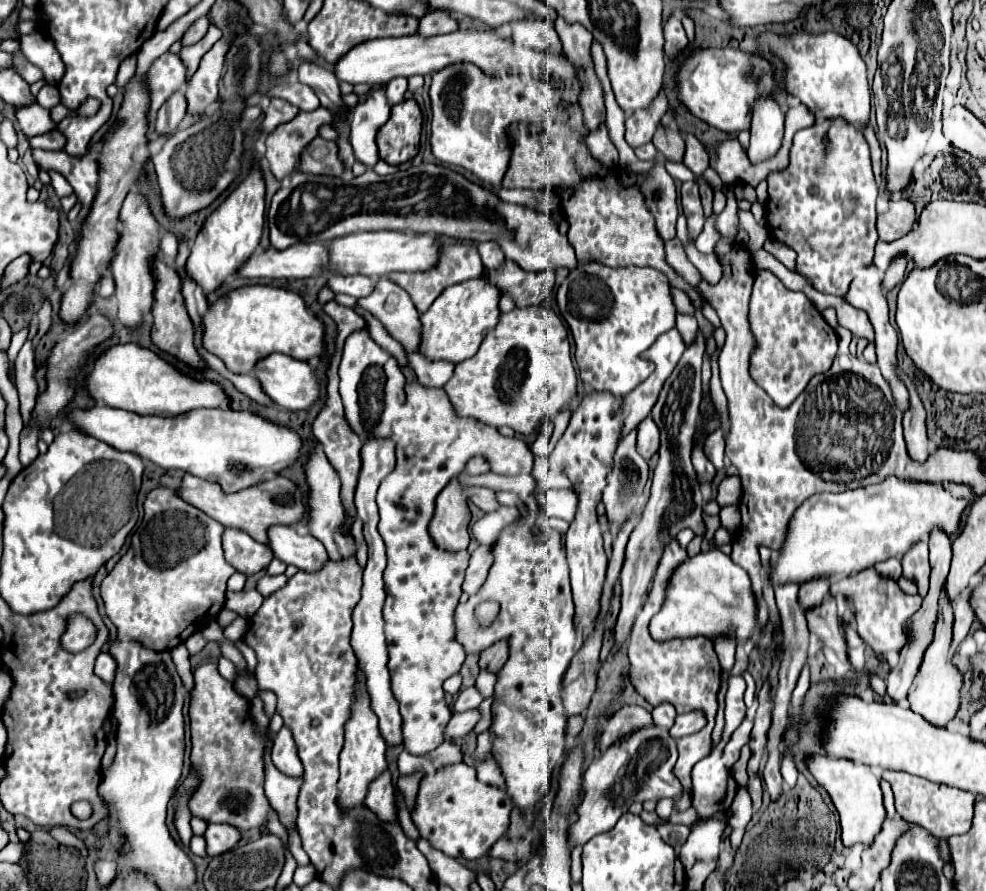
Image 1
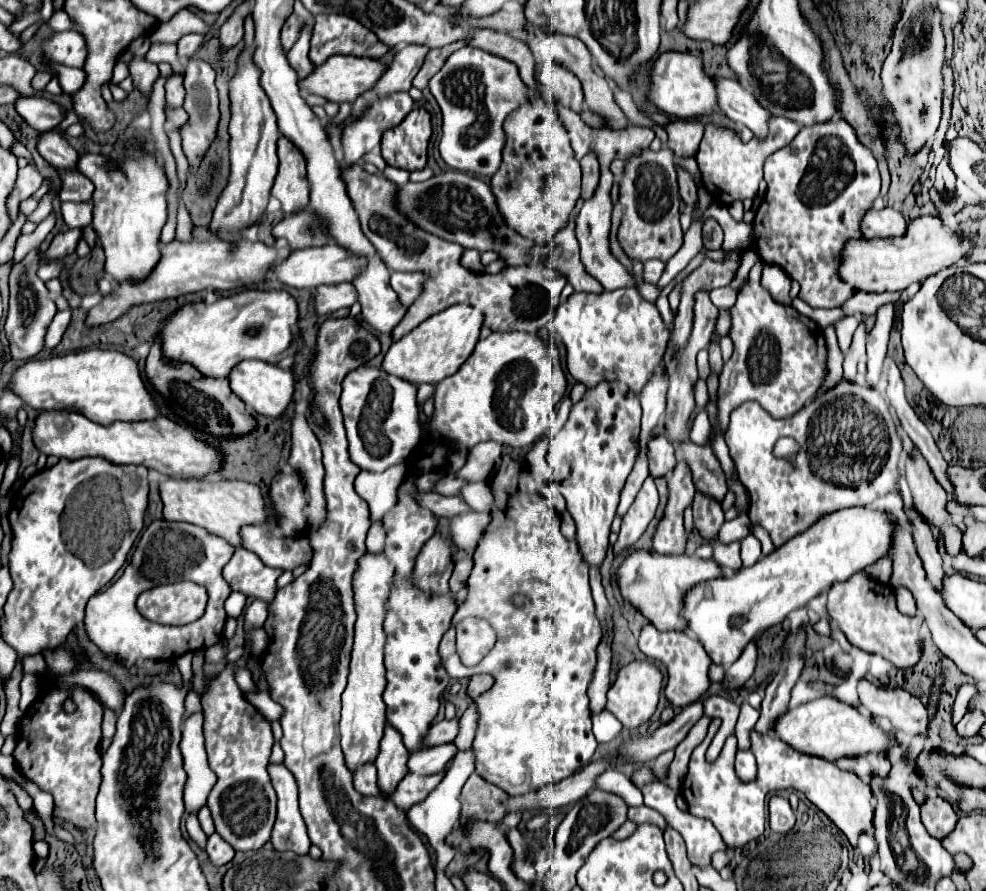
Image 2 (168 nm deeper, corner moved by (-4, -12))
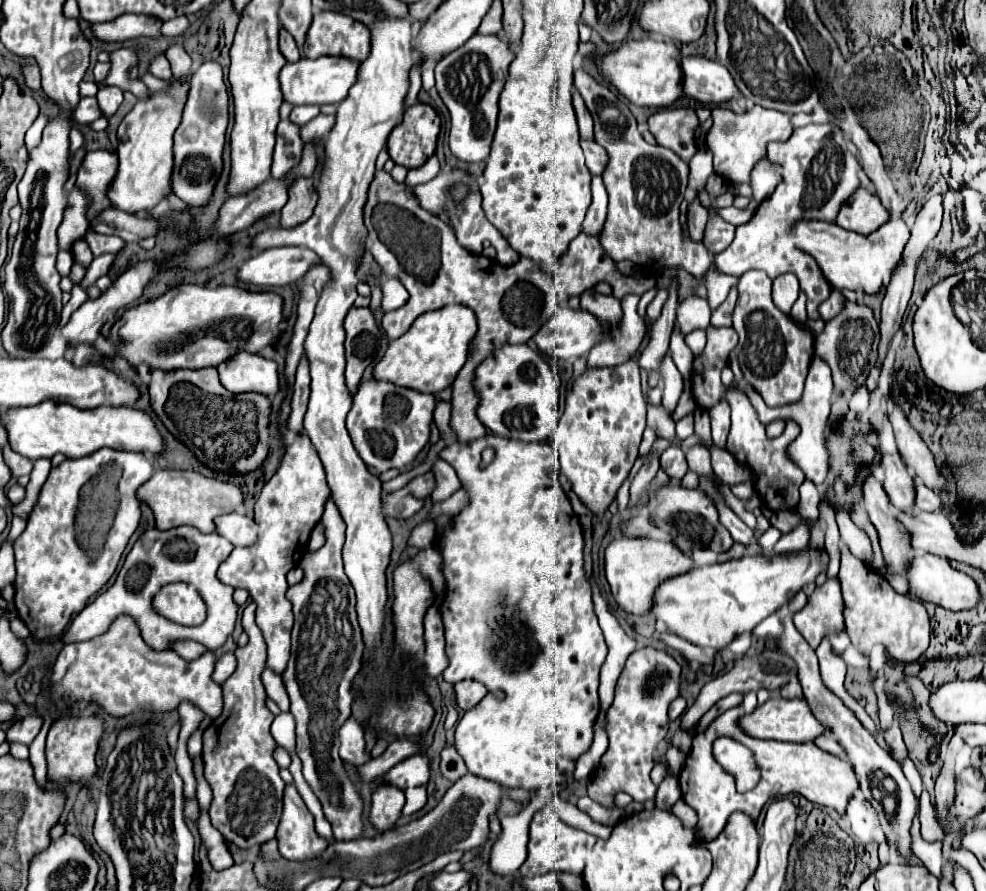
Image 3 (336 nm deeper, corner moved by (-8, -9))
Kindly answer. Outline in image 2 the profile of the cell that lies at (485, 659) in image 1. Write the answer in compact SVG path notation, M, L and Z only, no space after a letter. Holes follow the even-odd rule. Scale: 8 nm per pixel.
M477 674L477 676L471 676L469 678L469 696L471 698L477 698L477 696L481 696L483 692L487 692L491 686L493 686L493 676L489 676L489 674Z

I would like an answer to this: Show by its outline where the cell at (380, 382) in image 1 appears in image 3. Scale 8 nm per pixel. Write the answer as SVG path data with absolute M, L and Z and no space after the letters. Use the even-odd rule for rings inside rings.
M375 379L361 383L347 415L347 431L351 433L359 457L375 471L403 469L415 461L415 457L429 443L435 405L437 395L431 393L419 393Z

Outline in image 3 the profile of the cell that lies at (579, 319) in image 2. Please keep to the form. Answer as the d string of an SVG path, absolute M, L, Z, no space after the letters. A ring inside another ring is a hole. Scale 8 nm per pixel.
M569 307L557 309L557 313L533 335L535 345L543 353L565 361L587 355L591 347L603 339L607 339L607 333L591 313L573 311Z

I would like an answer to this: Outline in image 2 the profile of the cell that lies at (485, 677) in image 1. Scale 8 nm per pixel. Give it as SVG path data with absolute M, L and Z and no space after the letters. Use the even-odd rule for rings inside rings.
M469 706L465 710L465 714L461 716L461 732L459 732L459 738L455 740L455 746L459 750L469 748L473 744L475 732L477 732L477 708L475 706Z

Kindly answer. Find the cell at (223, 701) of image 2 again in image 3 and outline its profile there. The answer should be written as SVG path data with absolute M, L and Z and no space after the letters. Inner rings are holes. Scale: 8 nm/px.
M249 601L243 609L243 617L241 617L241 625L245 629L245 633L249 635L249 643L241 649L235 649L235 657L237 657L237 669L235 673L221 685L223 687L223 713L207 727L205 737L203 737L203 761L205 761L205 779L213 789L213 799L209 805L209 819L211 825L223 833L223 837L241 847L255 847L267 839L271 839L277 831L279 819L281 819L281 811L283 811L283 789L285 783L279 777L279 767L277 761L273 759L273 751L277 747L273 735L271 735L271 723L273 723L273 713L265 707L265 689L261 683L261 673L265 669L265 661L267 661L267 645L263 641L263 633L255 623L255 603Z

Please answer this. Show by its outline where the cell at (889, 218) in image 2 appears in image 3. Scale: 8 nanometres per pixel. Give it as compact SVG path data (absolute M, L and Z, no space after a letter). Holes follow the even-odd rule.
M859 187L847 199L847 203L841 205L835 225L861 233L861 235L869 235L869 233L877 231L887 219L889 219L889 215L885 213L879 199L871 193L867 193L863 187Z

